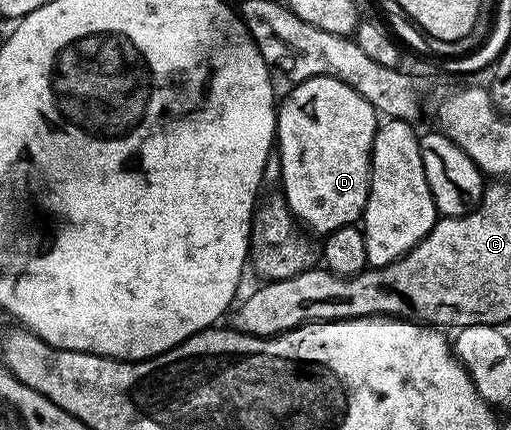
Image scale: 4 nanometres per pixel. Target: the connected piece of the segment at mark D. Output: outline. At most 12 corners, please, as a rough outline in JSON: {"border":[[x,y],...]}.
{"border":[[340,79],[276,109],[280,193],[311,234],[366,210],[380,117]]}

